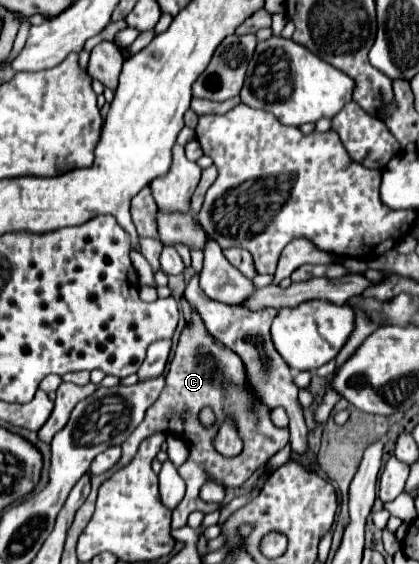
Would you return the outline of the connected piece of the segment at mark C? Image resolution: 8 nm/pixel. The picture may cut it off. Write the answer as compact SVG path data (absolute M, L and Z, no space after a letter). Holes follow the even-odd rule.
M192 312L192 318L194 318L194 328L184 328L180 336L180 342L174 352L174 360L166 374L164 390L160 392L158 400L148 408L144 422L124 442L122 458L114 466L114 470L126 466L132 454L136 454L140 442L154 432L172 432L186 442L186 446L190 448L190 458L186 464L178 468L178 474L186 482L186 494L182 502L174 508L172 528L186 526L186 518L194 510L200 510L204 514L210 512L208 504L202 502L198 496L198 490L202 488L204 482L216 478L222 480L226 488L242 486L252 476L252 472L264 462L268 462L268 458L272 458L276 452L280 452L290 438L288 428L272 426L270 410L266 406L260 406L260 402L256 402L254 394L248 390L246 374L244 368L240 366L242 362L238 354L232 354L232 350L220 346L220 342L208 338L208 334L204 334L204 324L200 322L200 316L196 312ZM204 406L210 406L218 418L218 422L212 428L204 428L198 422L198 412ZM224 414L232 414L232 418L236 418L236 424L240 426L240 438L244 442L242 454L234 458L224 458L222 454L216 454L212 446L212 438L216 436L218 424L224 420Z

